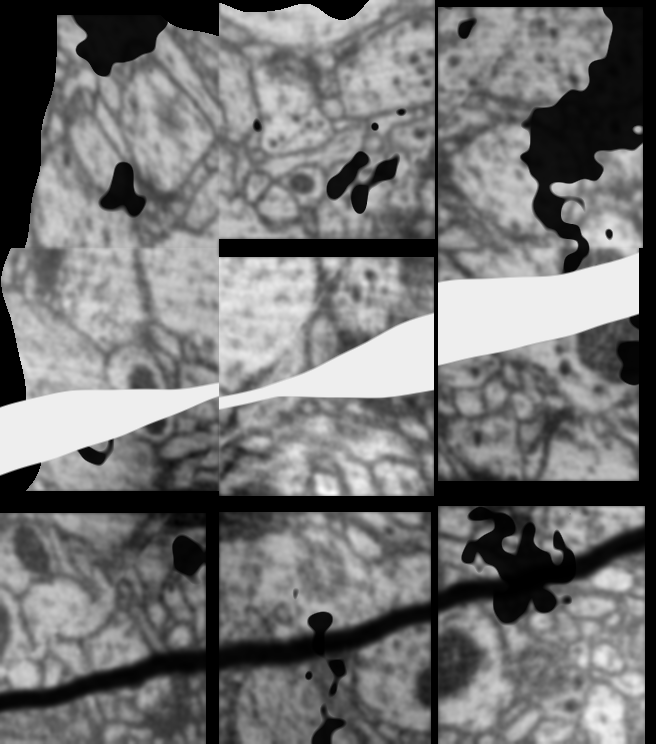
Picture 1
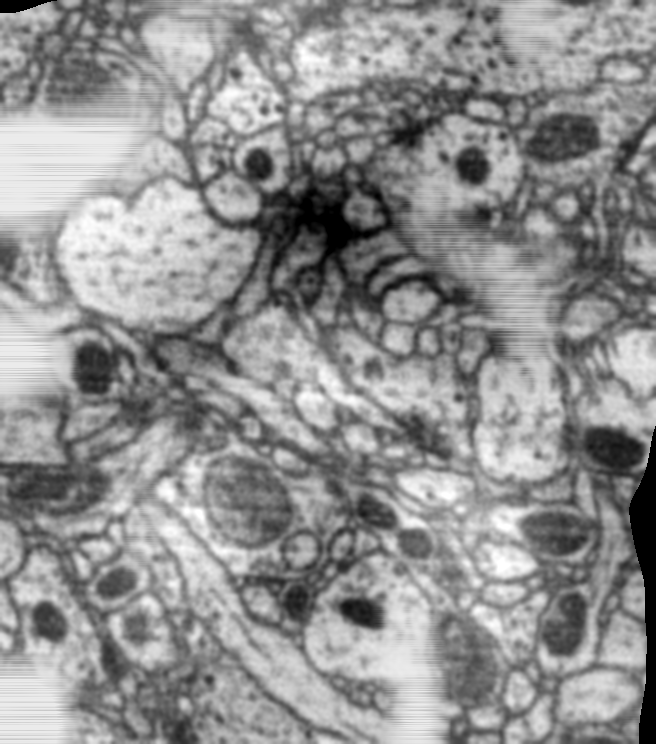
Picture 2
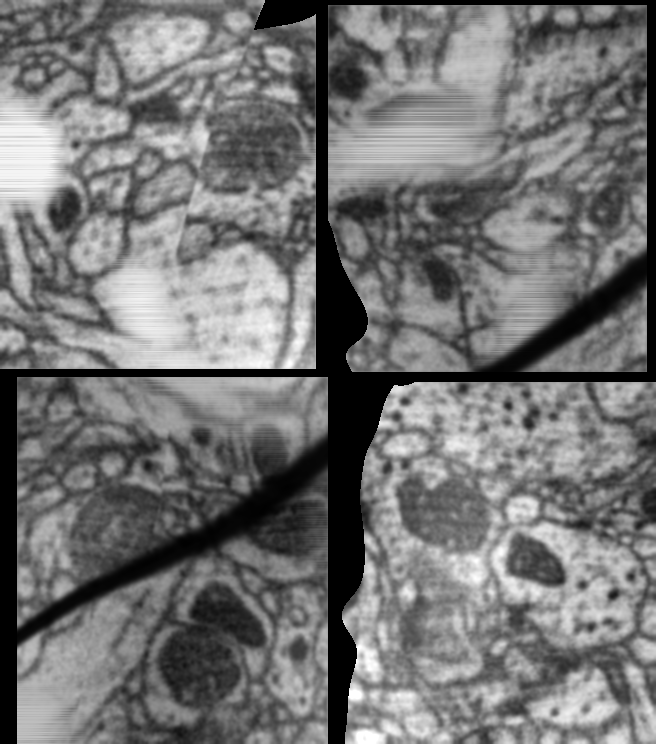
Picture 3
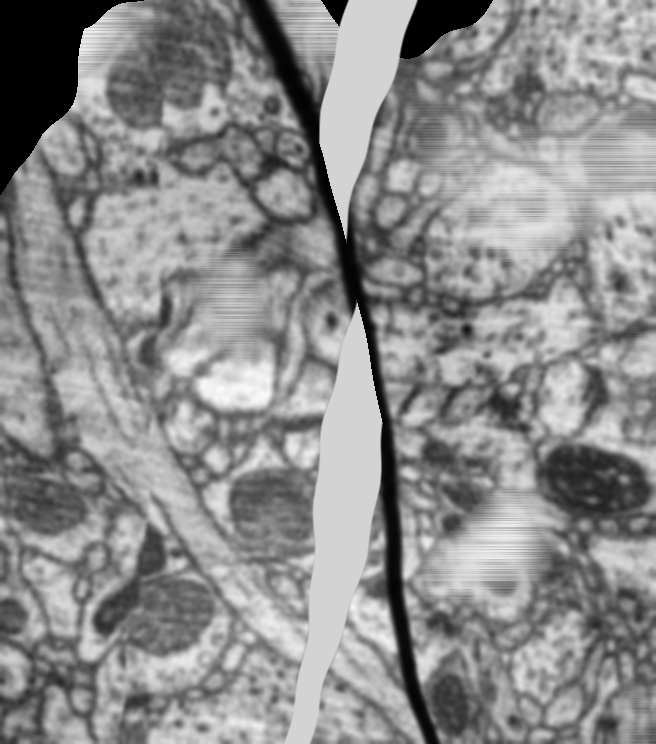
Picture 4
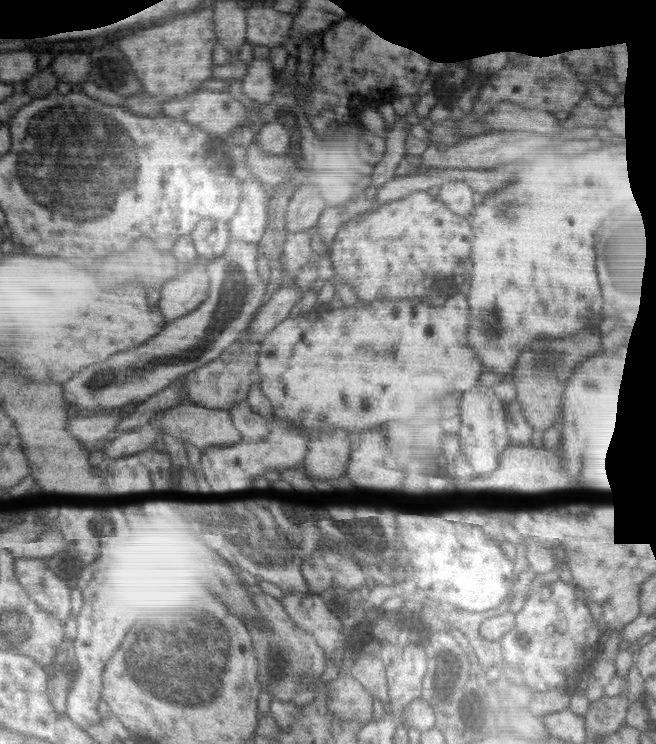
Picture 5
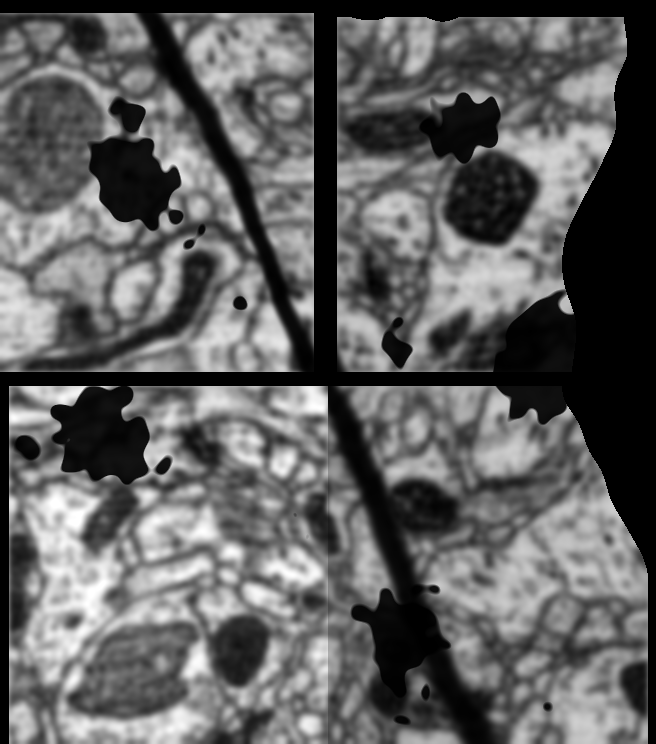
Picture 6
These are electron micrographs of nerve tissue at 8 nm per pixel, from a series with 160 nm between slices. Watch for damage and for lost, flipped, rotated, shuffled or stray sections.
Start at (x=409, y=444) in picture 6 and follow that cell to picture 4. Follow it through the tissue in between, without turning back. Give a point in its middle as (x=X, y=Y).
(x=567, y=395)

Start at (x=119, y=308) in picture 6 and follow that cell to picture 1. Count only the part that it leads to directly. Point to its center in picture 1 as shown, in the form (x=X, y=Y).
(x=279, y=206)

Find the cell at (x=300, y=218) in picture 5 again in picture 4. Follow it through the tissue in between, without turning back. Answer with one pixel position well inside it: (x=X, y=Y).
(x=400, y=178)

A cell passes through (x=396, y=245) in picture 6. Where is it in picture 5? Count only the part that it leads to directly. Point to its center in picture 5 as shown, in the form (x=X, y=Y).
(x=457, y=195)

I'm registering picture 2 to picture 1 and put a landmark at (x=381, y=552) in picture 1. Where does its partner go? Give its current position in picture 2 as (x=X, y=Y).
(x=303, y=473)

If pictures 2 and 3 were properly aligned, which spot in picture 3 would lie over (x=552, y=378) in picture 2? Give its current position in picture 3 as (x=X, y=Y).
(x=437, y=54)

